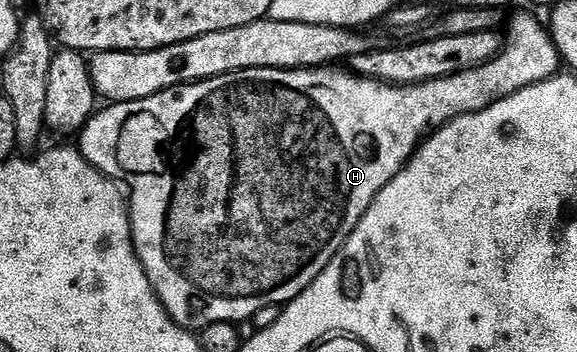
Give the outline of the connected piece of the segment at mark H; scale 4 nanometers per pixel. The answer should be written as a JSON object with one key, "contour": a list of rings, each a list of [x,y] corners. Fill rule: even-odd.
{"contour":[[[517,16],[512,20],[513,17],[507,24],[509,36],[507,32],[503,49],[492,63],[426,84],[385,85],[319,68],[256,68],[223,74],[210,80],[199,80],[195,84],[180,84],[151,98],[122,104],[110,103],[105,109],[102,107],[94,111],[92,118],[79,133],[79,151],[92,168],[127,189],[129,224],[133,227],[133,249],[137,251],[137,257],[145,268],[157,301],[165,308],[165,313],[173,319],[174,324],[186,330],[200,330],[212,324],[237,324],[241,320],[249,322],[255,314],[259,314],[259,310],[267,306],[290,304],[303,289],[315,282],[315,278],[327,267],[331,258],[335,258],[335,254],[345,245],[363,214],[367,214],[371,202],[375,202],[379,190],[383,190],[383,186],[387,186],[391,178],[403,171],[405,163],[411,159],[430,130],[439,129],[457,116],[483,110],[527,86],[535,86],[558,75],[559,57],[557,48],[549,37],[548,27],[542,21],[540,24],[533,16]]]}

